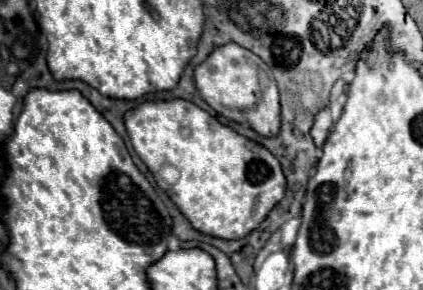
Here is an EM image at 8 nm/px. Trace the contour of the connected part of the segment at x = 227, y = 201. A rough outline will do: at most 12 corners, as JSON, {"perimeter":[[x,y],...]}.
{"perimeter":[[191,101],[125,129],[205,235],[243,239],[285,195],[279,161]]}

